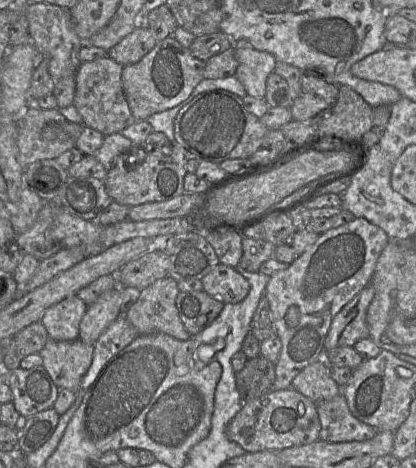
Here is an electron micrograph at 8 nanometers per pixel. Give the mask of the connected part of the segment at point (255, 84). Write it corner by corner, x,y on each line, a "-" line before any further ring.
251,46
234,48
238,68
235,76
244,86
247,95
264,98
266,80
274,72
276,59
268,52
259,51

